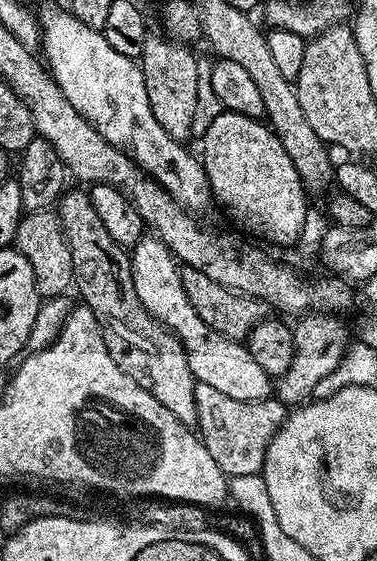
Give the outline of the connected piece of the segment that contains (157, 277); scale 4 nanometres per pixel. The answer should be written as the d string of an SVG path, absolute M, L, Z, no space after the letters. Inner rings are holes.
M151 233L145 234L131 248L130 258L134 293L138 293L138 301L142 301L145 309L159 323L163 323L180 338L181 345L186 349L186 361L190 361L190 373L197 383L211 385L238 401L262 401L273 394L273 376L268 375L266 369L261 369L254 357L250 357L247 346L210 329L210 325L206 325L206 321L202 321L202 317L194 313L194 305L190 305L190 297L186 297L186 289L180 276L181 264L164 242Z

